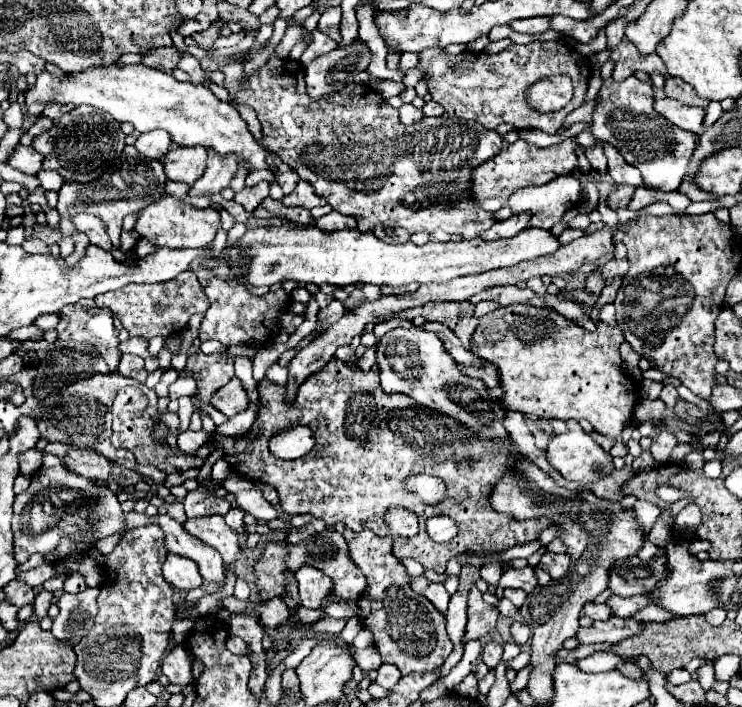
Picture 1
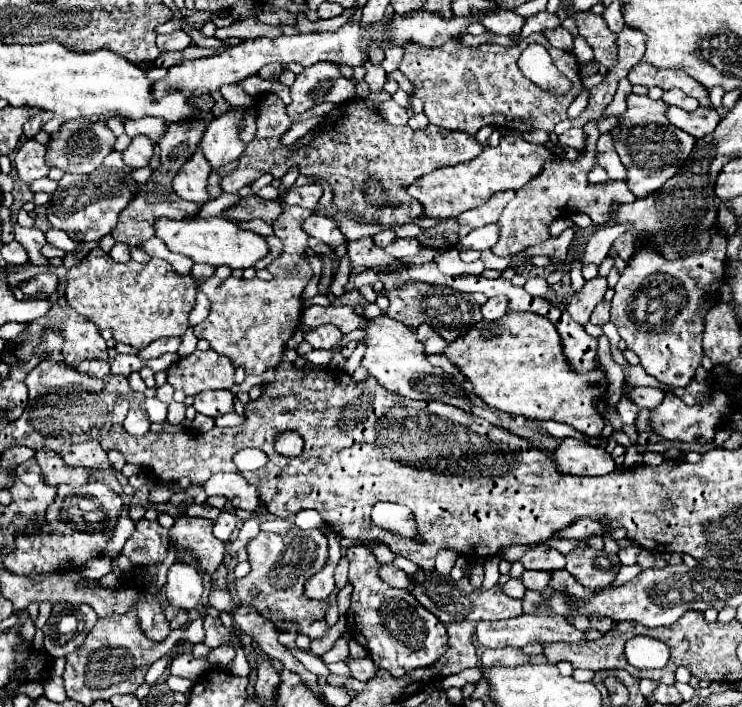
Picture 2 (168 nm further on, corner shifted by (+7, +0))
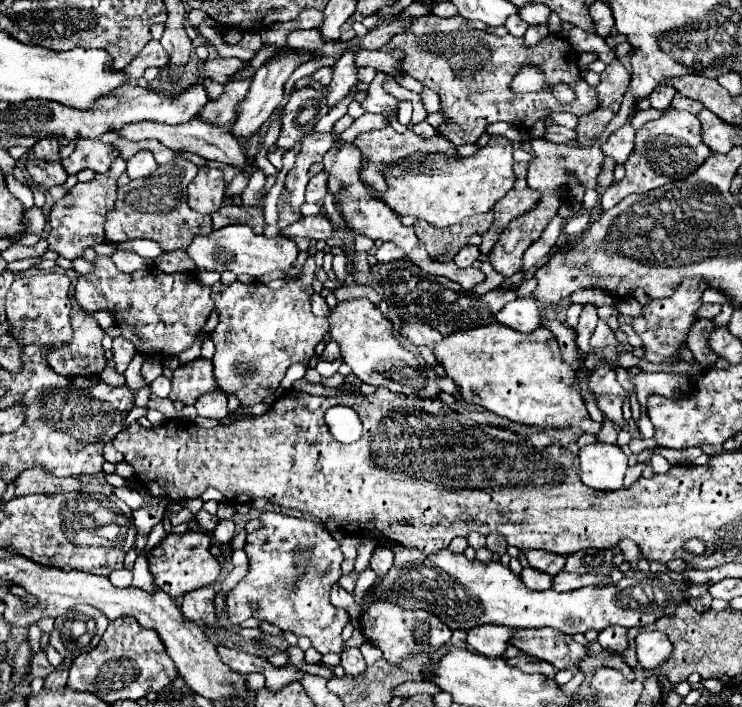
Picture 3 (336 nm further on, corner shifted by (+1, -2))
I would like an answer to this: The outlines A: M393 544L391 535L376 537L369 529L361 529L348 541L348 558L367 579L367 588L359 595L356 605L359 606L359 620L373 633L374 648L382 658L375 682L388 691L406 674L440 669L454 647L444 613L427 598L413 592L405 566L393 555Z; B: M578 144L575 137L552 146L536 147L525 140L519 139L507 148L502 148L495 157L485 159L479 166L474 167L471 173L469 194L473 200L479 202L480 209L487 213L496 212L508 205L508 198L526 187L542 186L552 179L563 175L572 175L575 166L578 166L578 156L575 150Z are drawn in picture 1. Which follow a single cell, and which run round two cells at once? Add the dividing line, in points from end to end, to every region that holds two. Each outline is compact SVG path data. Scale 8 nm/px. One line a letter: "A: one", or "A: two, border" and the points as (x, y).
A: two, border (382, 663), (391, 663), (402, 675)
B: one

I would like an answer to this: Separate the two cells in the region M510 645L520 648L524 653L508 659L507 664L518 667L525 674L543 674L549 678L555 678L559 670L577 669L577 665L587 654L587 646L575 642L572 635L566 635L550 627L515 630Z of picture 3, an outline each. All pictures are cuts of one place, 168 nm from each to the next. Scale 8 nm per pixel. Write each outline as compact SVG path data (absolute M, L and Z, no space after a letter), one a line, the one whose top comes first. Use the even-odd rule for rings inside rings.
M550 627L515 630L510 645L520 648L523 654L529 654L534 659L544 660L557 671L577 669L587 654L587 646L575 642L572 635Z
M520 654L507 660L507 664L518 667L525 674L543 674L549 678L555 678L557 669L544 660L534 659L529 654Z

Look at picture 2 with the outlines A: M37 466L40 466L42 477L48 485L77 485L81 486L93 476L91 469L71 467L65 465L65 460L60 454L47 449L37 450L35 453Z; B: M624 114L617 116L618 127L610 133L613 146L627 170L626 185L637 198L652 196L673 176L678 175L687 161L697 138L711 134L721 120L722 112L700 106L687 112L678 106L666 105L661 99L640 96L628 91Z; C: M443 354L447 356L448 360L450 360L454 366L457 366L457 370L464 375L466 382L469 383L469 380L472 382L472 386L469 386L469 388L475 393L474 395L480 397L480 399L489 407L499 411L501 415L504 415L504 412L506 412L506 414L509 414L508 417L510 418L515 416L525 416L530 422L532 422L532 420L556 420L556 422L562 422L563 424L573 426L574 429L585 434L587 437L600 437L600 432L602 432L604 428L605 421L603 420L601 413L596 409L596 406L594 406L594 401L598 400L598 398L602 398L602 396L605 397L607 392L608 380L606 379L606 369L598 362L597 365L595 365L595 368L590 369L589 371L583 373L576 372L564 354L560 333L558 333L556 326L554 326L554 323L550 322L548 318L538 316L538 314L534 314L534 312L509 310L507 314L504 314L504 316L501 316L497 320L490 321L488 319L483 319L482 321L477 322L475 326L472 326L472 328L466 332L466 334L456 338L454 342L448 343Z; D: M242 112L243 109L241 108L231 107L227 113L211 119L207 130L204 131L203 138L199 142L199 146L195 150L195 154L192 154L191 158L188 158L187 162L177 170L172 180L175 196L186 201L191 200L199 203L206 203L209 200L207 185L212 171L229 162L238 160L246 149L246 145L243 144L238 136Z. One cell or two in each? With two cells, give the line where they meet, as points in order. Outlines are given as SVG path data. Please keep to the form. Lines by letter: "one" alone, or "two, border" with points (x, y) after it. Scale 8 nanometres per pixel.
A: one
B: two, border (669, 105), (664, 112), (665, 117), (673, 125), (696, 138)
C: one
D: two, border (197, 149), (201, 151), (213, 170)

